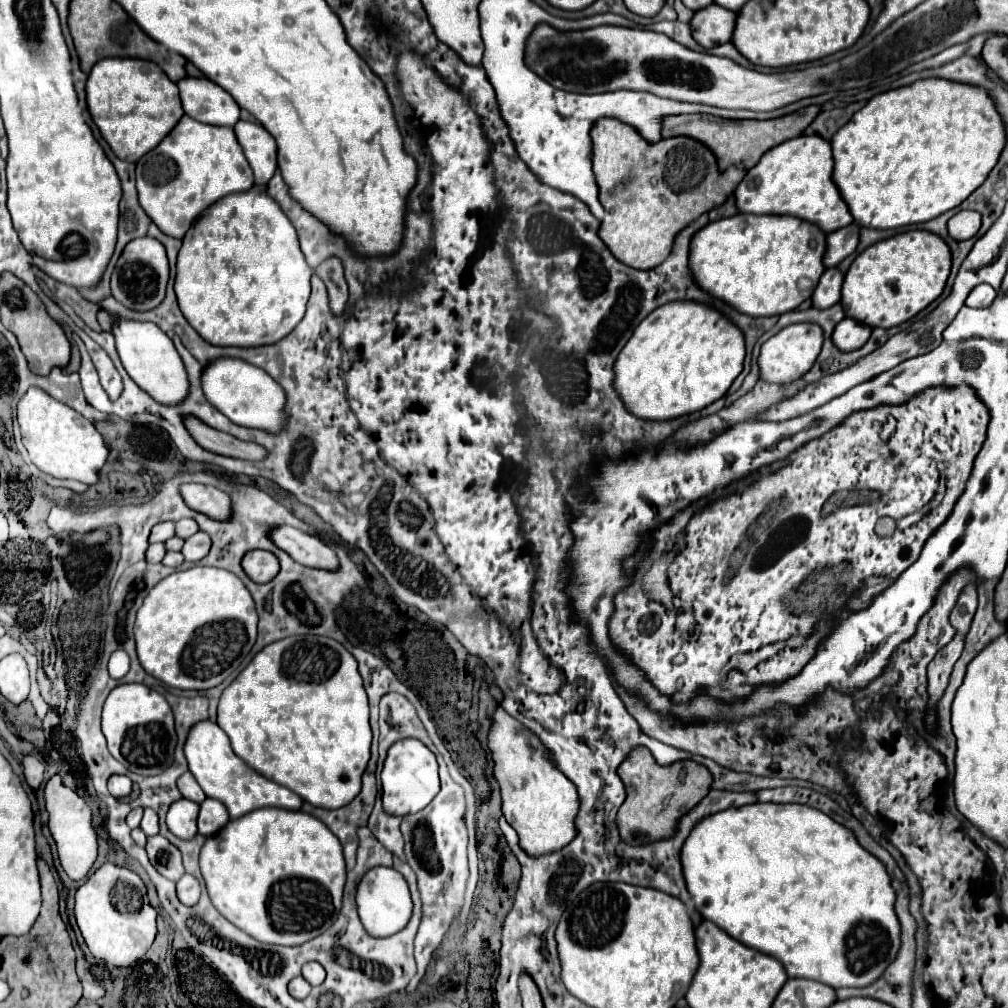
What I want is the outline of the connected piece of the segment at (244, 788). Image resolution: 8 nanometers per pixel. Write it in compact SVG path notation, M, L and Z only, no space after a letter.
M211 720L197 722L197 726L193 726L193 730L189 730L189 734L187 734L183 752L189 762L189 770L195 776L195 780L199 782L199 786L203 788L203 792L209 798L221 800L227 806L231 818L239 818L239 816L243 816L251 810L263 808L263 806L299 810L299 806L303 802L289 788L267 780L265 776L257 774L255 770L249 770L249 766L239 756L233 754L231 746L229 746L229 738L217 726L217 722L211 722Z

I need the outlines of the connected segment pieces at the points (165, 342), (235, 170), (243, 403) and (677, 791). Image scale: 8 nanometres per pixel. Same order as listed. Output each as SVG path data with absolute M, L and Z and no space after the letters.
M111 314L111 334L115 336L115 346L119 352L119 358L123 362L123 368L127 374L145 390L149 392L157 402L161 404L177 404L187 396L187 372L185 366L169 340L169 336L153 322L139 322L129 320L119 314Z
M187 114L177 122L177 126L159 142L157 148L153 148L149 154L145 154L137 162L137 192L139 192L139 204L147 212L147 216L169 236L183 238L183 234L189 230L193 218L219 198L243 192L253 186L253 170L235 138L235 132L231 128L219 128L211 124L201 124Z
M215 358L205 366L201 374L201 384L205 398L213 404L219 412L223 412L231 422L247 426L247 428L261 428L267 432L279 432L285 424L285 392L281 386L269 378L269 374L245 360L239 358Z
M645 746L633 748L617 768L617 774L627 790L627 798L617 812L617 828L621 838L633 846L671 836L677 820L701 802L711 786L711 774L705 766L693 760L677 760L669 766L659 766Z

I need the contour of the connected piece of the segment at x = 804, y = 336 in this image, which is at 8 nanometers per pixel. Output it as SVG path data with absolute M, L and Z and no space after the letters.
M791 324L771 336L759 352L757 364L759 364L759 378L765 378L765 382L773 384L789 384L801 378L803 374L813 368L813 362L819 356L823 344L823 330L817 324Z

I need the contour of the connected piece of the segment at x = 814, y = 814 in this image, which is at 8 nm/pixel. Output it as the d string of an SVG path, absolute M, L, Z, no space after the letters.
M747 804L741 808L729 808L723 812L717 812L709 818L703 818L685 840L685 846L681 848L681 868L685 874L687 890L695 902L695 908L701 912L705 920L711 920L717 924L723 932L727 932L731 938L739 940L741 944L759 950L763 954L769 954L777 958L789 978L809 978L817 980L821 984L827 984L831 988L845 988L845 986L869 986L875 982L883 970L893 962L897 950L899 950L899 920L895 916L895 892L889 884L889 874L885 866L871 856L867 850L859 846L855 836L841 824L837 824L827 814L801 804Z

